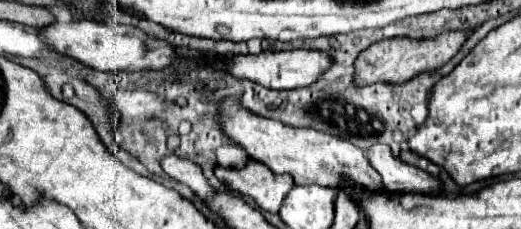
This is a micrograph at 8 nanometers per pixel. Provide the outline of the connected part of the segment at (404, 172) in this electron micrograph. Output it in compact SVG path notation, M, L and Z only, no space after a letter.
M376 144L366 150L366 158L370 166L380 174L384 188L396 192L422 192L432 194L440 192L440 182L432 178L428 172L418 170L406 162L400 162L390 150L390 146Z

